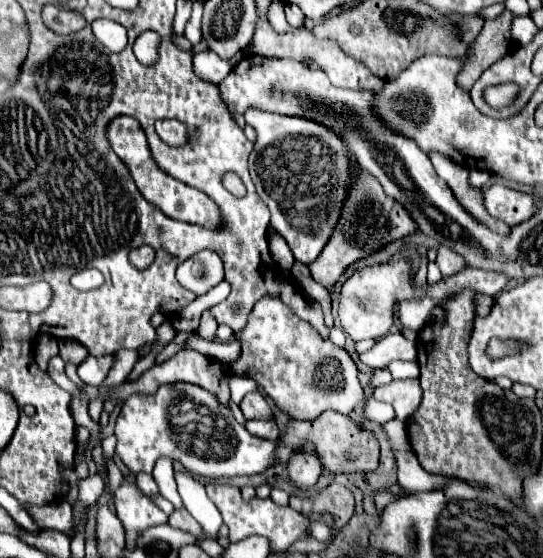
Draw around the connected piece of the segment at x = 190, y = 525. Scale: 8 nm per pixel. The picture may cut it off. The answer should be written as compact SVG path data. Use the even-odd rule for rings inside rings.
M175 510L171 516L169 516L169 524L173 528L181 528L193 536L201 536L201 526L197 526L197 522L189 516L187 510Z

